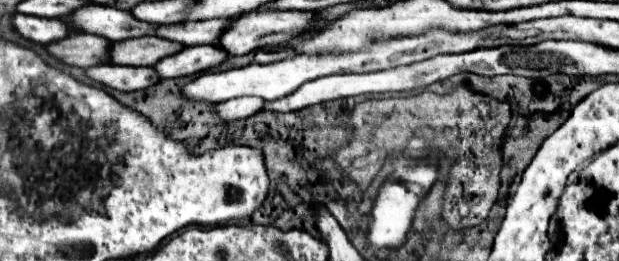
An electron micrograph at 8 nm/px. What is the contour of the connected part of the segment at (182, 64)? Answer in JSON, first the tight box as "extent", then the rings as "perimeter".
{"extent":[154,45,228,79],"perimeter":[[[188,45],[182,47],[176,55],[168,55],[154,65],[158,79],[172,79],[172,77],[186,77],[202,73],[218,63],[222,63],[228,55],[220,51],[216,45]]]}

